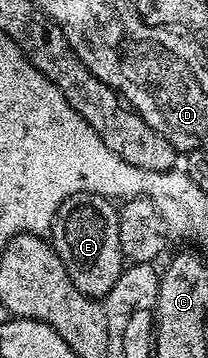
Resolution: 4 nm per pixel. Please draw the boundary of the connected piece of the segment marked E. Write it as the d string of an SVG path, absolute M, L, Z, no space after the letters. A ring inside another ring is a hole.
M91 192L72 194L54 216L52 243L56 254L64 262L72 282L86 296L99 297L108 294L124 271L124 257L120 246L119 209L113 208L105 196Z

